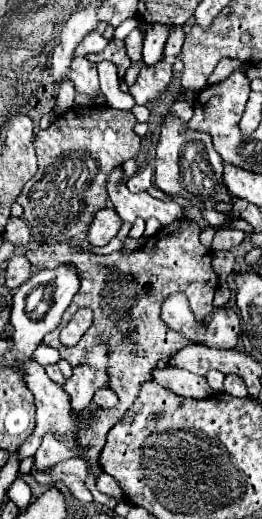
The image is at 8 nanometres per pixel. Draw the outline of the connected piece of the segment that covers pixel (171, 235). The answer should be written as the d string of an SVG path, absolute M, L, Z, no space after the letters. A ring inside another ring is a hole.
M180 219L172 225L162 227L154 237L146 239L144 247L128 257L124 253L116 251L110 255L94 255L90 251L82 251L78 247L72 247L68 243L54 243L54 245L42 245L38 251L28 251L26 257L34 267L40 269L54 269L63 264L71 264L80 273L80 291L72 299L70 307L66 309L62 317L62 325L70 321L70 317L80 309L80 307L90 307L94 311L94 323L92 327L84 333L78 345L66 347L60 343L58 333L62 325L54 331L50 331L44 337L44 343L58 349L60 357L66 359L70 365L78 365L84 359L84 353L92 349L92 345L100 341L108 341L112 349L144 349L144 351L112 351L108 373L112 377L110 389L120 397L118 405L114 409L98 409L88 421L88 429L82 429L78 433L80 445L88 447L88 453L84 455L90 461L98 461L98 455L102 447L106 445L106 435L108 431L124 417L124 413L132 407L132 403L138 397L140 387L146 381L152 381L152 371L158 369L160 365L168 365L170 357L176 355L180 349L192 345L194 341L186 339L182 333L170 329L160 313L162 313L162 303L166 297L172 293L186 293L188 305L196 317L196 321L204 321L208 315L214 313L212 307L212 297L218 287L218 275L212 269L212 251L204 247L198 239L200 227L194 221ZM150 283L152 293L144 295L142 287ZM122 303L130 303L128 307L118 307Z

